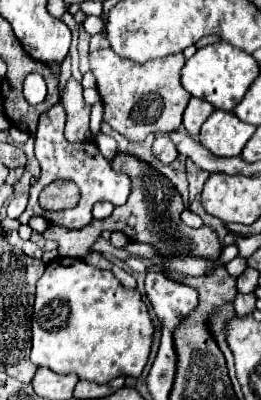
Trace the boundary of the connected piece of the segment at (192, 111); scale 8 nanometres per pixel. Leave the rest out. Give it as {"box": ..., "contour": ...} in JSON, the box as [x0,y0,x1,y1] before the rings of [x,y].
{"box":[184,97,214,135],"contour":[[[192,97],[186,111],[184,111],[184,127],[186,127],[186,131],[190,135],[198,135],[202,123],[210,117],[212,111],[214,111],[214,107],[208,101]]]}

